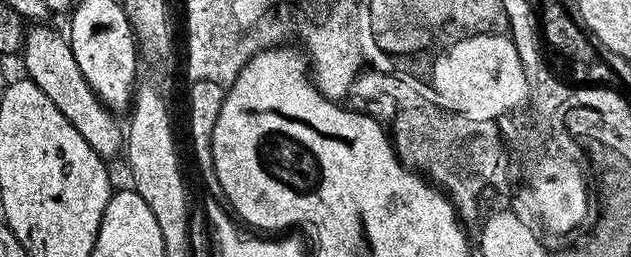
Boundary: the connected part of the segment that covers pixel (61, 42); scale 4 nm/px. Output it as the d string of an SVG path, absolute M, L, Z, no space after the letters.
M29 28L22 46L23 53L27 80L35 83L42 95L46 95L46 99L50 99L50 103L54 103L54 107L66 115L69 123L94 147L98 156L119 158L125 148L125 130L116 122L117 114L102 102L79 71L69 38L63 32L55 33L52 29Z

